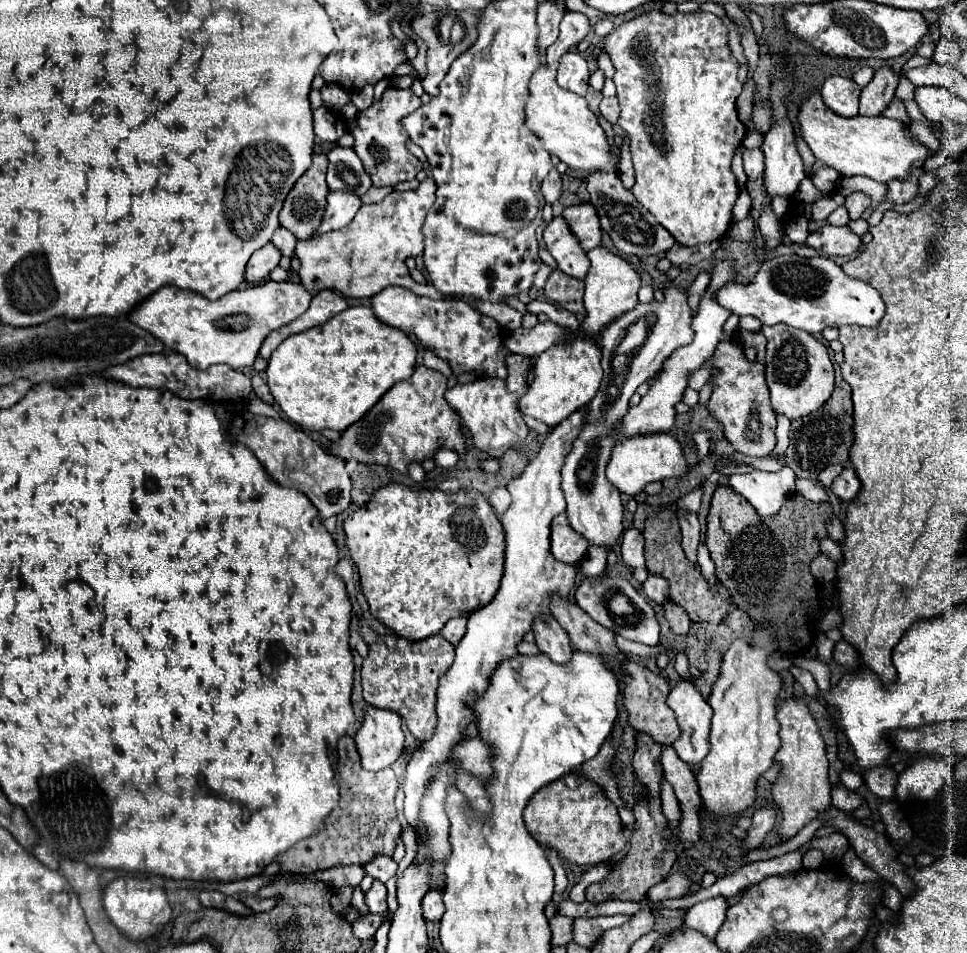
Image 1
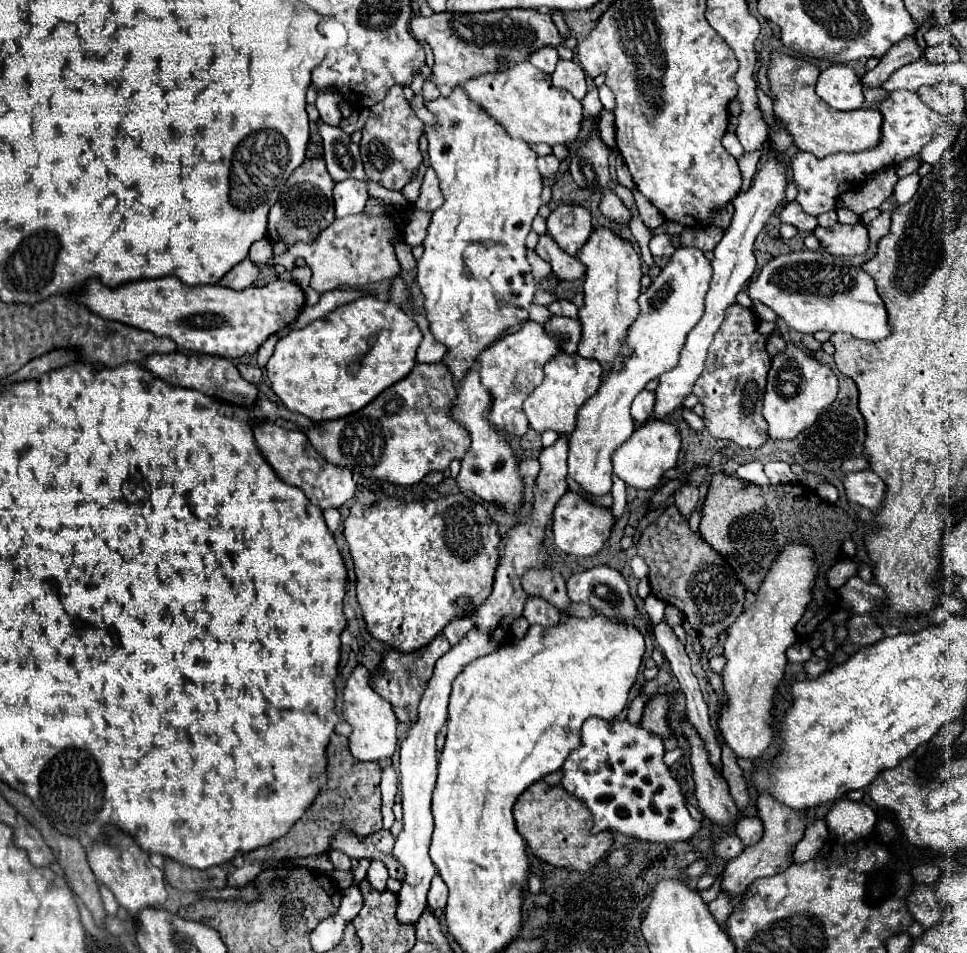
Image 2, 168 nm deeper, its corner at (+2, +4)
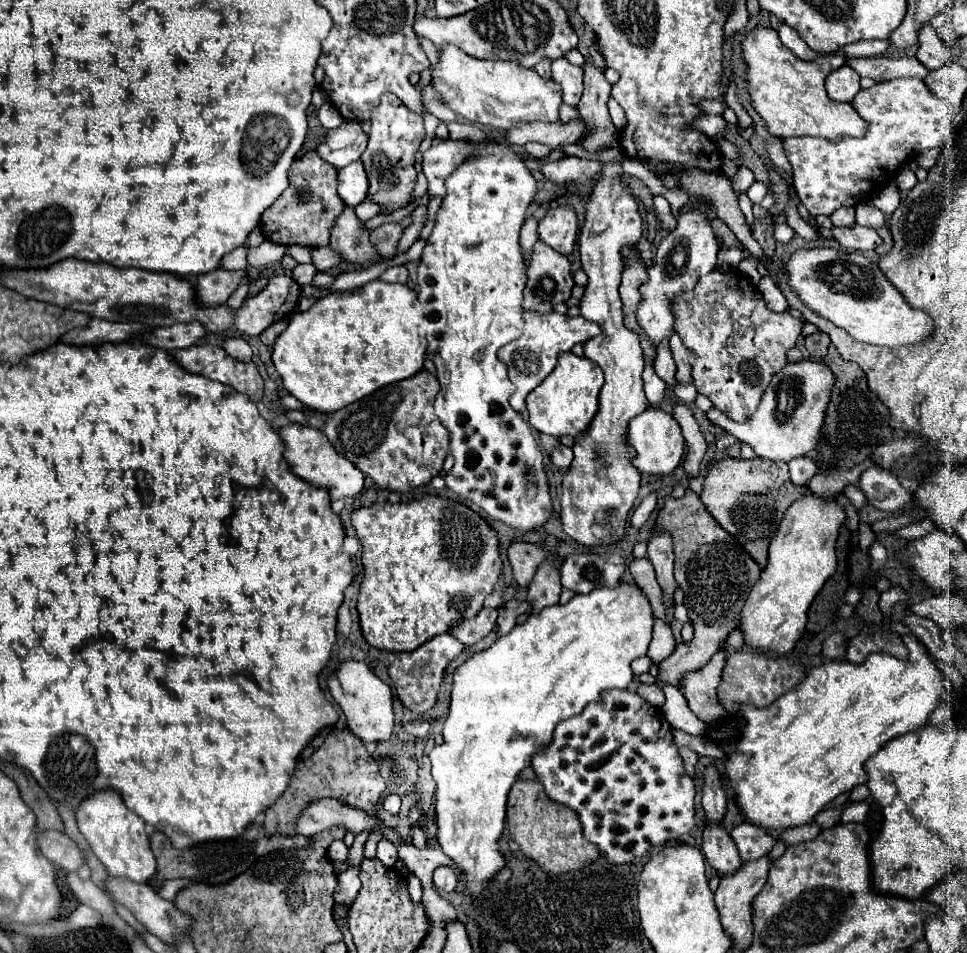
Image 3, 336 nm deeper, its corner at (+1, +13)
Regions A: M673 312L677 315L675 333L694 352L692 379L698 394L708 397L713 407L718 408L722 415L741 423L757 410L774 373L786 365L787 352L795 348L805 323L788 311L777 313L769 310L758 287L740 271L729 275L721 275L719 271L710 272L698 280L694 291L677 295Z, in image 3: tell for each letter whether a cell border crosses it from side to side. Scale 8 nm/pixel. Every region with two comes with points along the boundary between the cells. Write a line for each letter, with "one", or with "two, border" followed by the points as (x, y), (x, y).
A: one

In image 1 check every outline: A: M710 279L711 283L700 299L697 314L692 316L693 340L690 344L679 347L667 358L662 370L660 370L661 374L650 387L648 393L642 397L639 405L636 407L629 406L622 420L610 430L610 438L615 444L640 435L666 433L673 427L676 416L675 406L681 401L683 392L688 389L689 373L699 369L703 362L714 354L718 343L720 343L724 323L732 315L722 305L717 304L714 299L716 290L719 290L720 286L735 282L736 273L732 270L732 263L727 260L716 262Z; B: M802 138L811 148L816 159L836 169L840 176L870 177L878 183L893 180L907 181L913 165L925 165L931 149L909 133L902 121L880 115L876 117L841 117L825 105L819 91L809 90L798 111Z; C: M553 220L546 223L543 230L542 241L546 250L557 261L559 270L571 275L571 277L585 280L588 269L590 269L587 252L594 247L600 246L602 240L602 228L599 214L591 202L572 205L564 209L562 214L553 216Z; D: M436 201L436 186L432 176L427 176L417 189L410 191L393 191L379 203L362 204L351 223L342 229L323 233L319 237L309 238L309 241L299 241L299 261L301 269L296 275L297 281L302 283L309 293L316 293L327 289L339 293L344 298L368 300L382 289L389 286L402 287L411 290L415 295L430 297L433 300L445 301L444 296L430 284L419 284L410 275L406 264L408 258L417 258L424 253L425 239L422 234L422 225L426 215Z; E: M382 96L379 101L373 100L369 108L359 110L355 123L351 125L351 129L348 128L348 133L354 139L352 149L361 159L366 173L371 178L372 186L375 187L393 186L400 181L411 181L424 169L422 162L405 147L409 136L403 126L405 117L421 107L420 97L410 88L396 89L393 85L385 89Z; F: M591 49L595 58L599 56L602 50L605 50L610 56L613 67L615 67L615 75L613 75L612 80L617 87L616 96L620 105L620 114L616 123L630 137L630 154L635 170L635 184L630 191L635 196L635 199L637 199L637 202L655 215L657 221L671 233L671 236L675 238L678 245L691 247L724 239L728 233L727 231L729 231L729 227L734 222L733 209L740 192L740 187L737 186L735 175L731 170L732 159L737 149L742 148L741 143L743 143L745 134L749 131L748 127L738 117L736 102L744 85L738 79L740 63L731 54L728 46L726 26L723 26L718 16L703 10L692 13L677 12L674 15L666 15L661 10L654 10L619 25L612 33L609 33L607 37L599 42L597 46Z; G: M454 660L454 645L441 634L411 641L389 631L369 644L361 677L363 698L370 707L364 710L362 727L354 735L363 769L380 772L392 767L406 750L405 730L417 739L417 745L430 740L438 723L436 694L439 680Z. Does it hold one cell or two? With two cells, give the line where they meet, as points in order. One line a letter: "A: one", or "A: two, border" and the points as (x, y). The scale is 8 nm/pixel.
A: one
B: one
C: two, border (562, 213), (573, 236), (586, 252)
D: one
E: one
F: one
G: two, border (370, 706), (393, 710), (401, 718), (405, 729)

